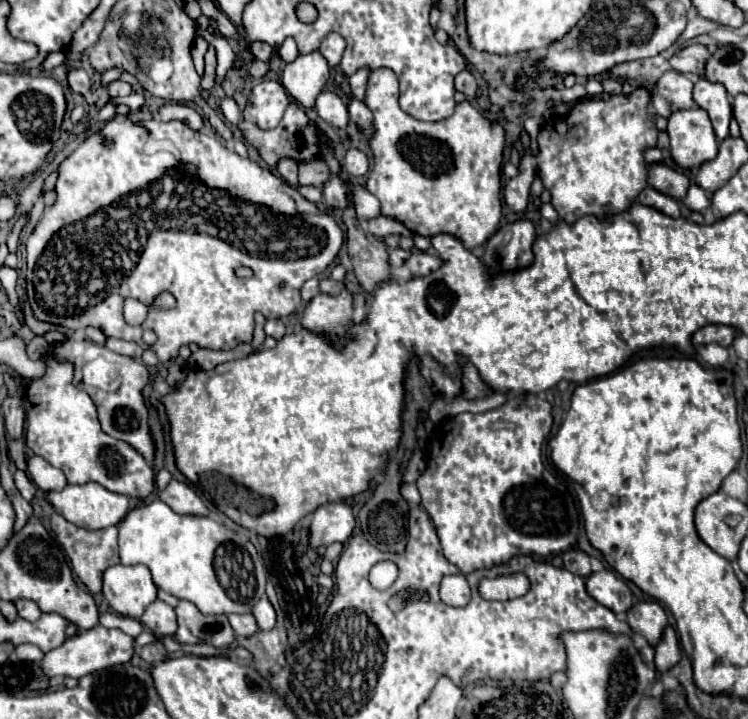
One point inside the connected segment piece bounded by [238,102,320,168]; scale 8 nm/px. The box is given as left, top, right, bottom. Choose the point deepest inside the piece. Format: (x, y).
(289, 139)

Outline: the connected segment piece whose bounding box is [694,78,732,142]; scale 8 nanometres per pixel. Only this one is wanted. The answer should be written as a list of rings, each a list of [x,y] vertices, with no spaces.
[[[700,78],[694,84],[694,98],[696,98],[696,104],[708,112],[716,138],[718,138],[718,142],[722,142],[728,136],[728,124],[732,120],[732,106],[730,106],[724,86],[712,84],[712,82]]]

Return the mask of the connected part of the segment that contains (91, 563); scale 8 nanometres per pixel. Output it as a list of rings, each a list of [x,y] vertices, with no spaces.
[[[60,512],[52,514],[50,528],[54,530],[58,542],[64,546],[74,574],[88,588],[88,592],[90,594],[102,592],[102,574],[104,574],[104,570],[120,562],[118,560],[118,528],[110,526],[110,528],[102,528],[102,530],[86,530],[86,528],[80,528],[76,524],[64,520],[64,516]]]

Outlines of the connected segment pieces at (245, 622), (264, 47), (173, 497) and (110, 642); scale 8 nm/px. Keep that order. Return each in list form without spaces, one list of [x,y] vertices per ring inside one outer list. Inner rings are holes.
[[[230,614],[228,620],[230,620],[230,626],[234,628],[236,636],[248,638],[248,636],[256,634],[256,630],[258,630],[258,624],[252,614]]]
[[[256,42],[256,44],[252,44],[250,50],[252,50],[252,52],[256,54],[256,58],[262,60],[262,62],[270,62],[270,60],[272,60],[272,54],[274,54],[272,46],[268,46],[268,44],[264,44],[264,42]]]
[[[170,480],[166,490],[160,492],[160,500],[166,502],[176,514],[186,516],[208,516],[208,508],[189,484]]]
[[[94,626],[90,630],[84,630],[72,638],[68,638],[62,646],[50,650],[44,660],[42,660],[42,670],[46,676],[70,676],[70,678],[82,678],[86,674],[92,674],[96,670],[104,670],[108,666],[116,664],[126,664],[134,656],[134,638],[124,634],[118,628],[104,628],[104,626]]]

